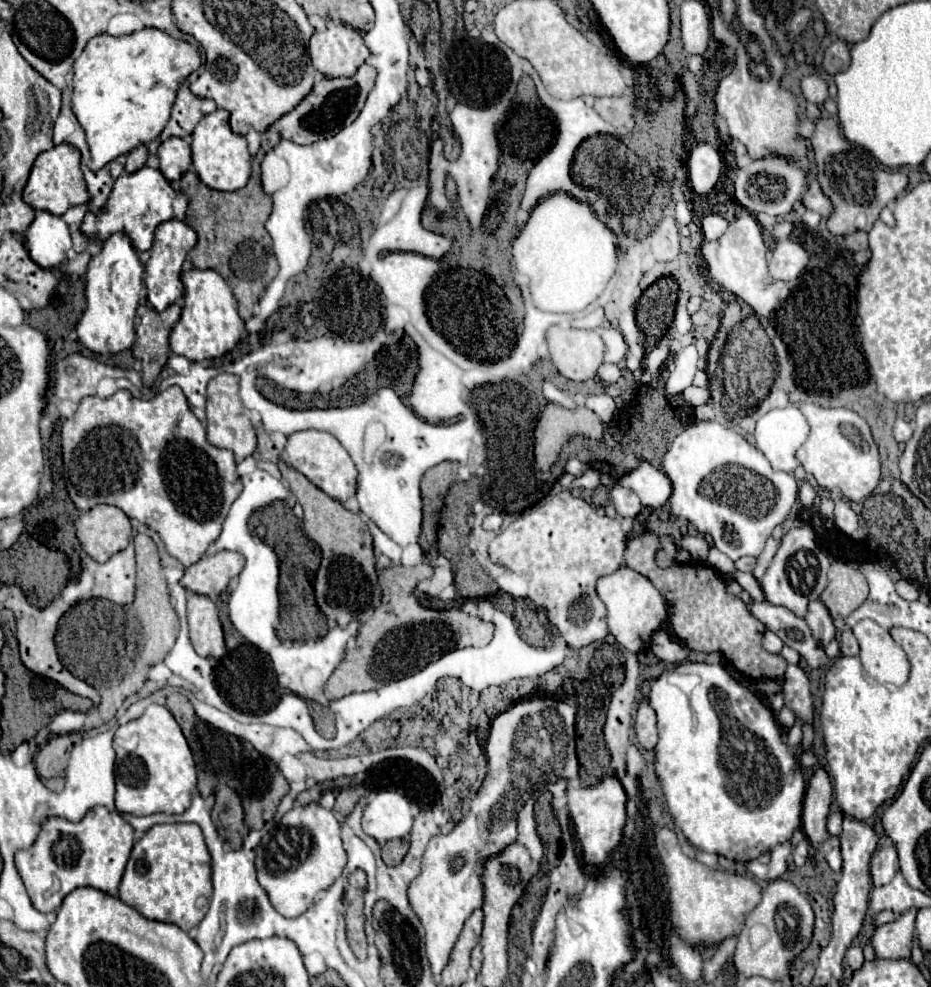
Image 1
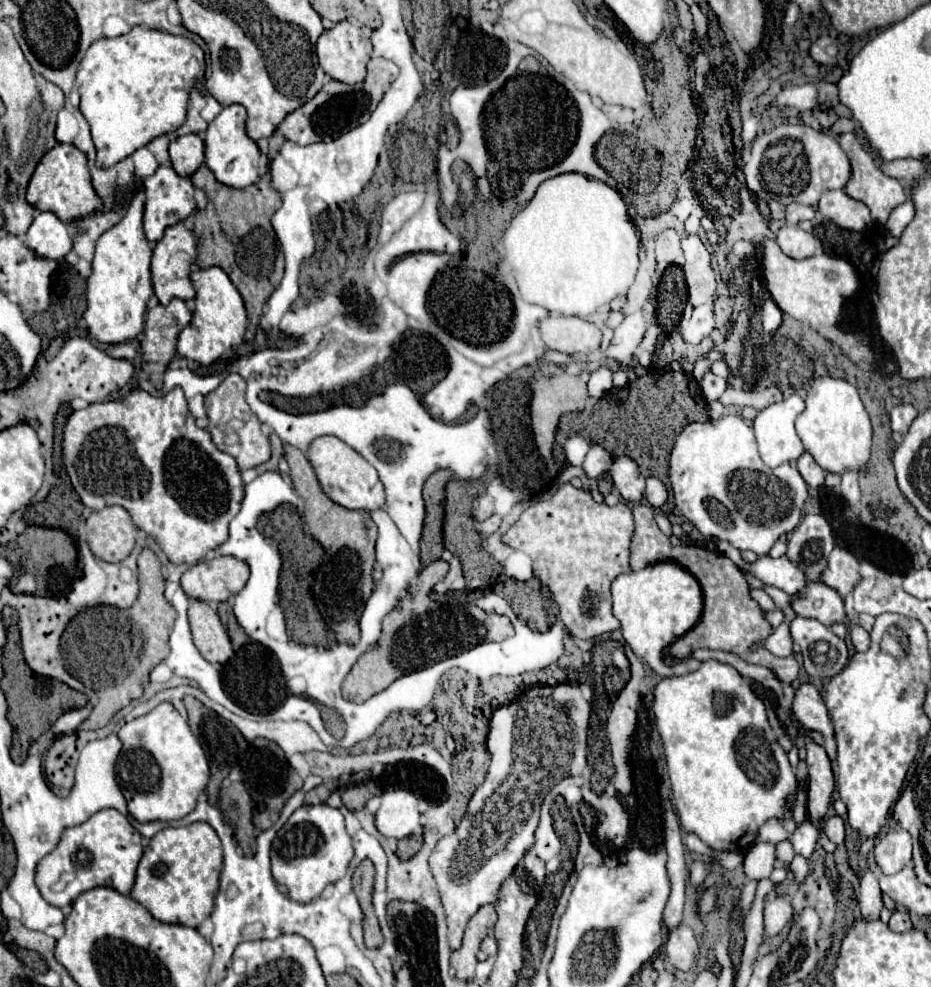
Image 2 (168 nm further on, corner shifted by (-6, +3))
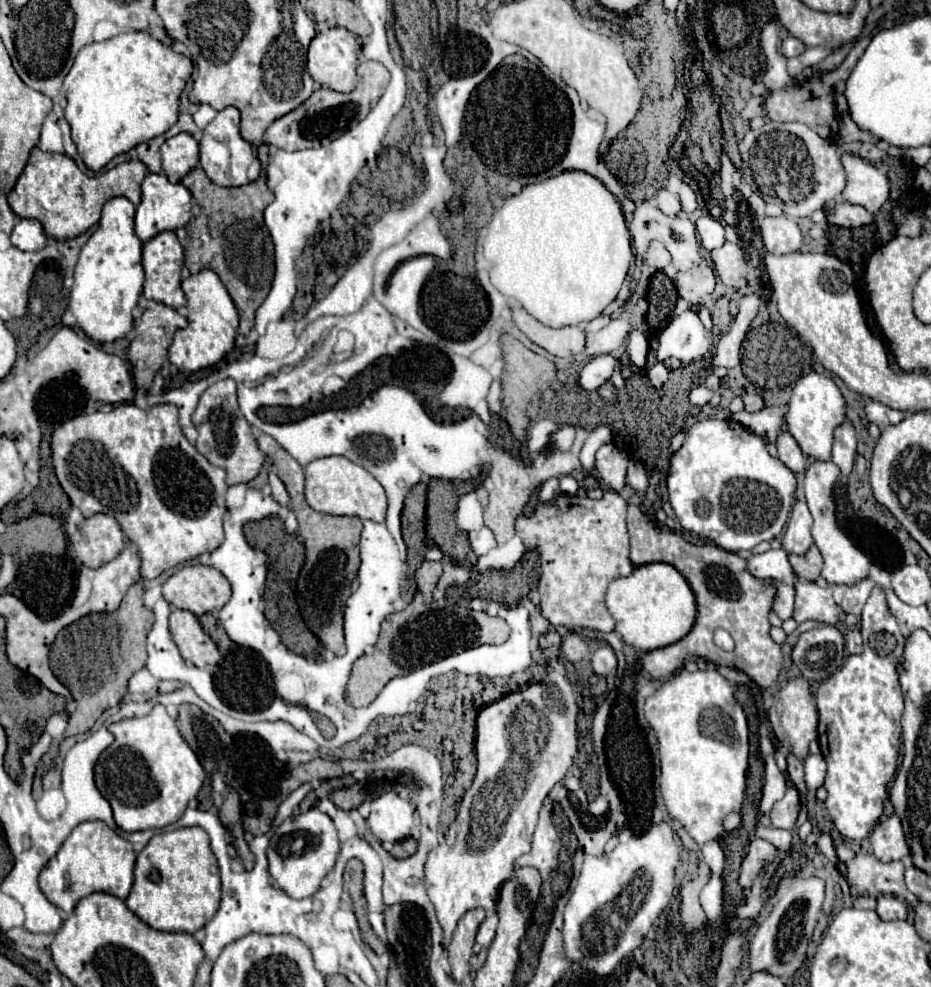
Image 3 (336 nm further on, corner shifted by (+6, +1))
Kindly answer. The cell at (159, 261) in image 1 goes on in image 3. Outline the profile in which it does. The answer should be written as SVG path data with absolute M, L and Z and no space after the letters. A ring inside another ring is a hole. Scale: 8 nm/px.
M162 231L142 247L142 267L146 273L144 281L144 297L164 303L168 307L180 307L186 305L186 297L181 287L182 261L184 261L184 249L176 237L174 231Z

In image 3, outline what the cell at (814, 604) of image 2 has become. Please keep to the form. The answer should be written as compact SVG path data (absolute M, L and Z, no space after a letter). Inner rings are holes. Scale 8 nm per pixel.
M800 579L796 583L796 603L792 617L798 623L814 619L826 625L834 625L838 621L838 605L832 599L832 591L826 585Z

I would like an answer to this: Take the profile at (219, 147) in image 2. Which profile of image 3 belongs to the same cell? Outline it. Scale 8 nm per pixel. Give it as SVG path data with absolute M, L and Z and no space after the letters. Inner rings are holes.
M226 107L218 111L218 115L204 127L204 135L200 141L200 163L206 171L208 179L220 187L240 187L248 183L246 171L254 159L250 143L240 137L240 111L236 107Z

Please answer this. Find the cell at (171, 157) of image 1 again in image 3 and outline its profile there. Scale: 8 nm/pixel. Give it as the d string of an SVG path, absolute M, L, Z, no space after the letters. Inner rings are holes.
M188 133L170 137L160 147L162 169L172 183L180 183L182 177L198 163L198 143Z

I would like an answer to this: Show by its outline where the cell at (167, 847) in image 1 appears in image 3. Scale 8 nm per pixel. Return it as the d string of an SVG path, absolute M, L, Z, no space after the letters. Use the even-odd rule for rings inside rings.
M184 827L154 835L138 853L134 867L134 885L126 905L146 925L158 931L194 933L212 915L220 903L220 875L216 857L210 851L208 833L200 827Z

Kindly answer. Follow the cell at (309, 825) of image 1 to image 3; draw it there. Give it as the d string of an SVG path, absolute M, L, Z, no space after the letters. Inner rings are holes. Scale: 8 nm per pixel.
M312 807L306 813L288 817L274 831L270 839L270 847L268 847L270 875L276 881L276 885L284 889L284 893L288 893L292 899L312 897L318 891L320 881L332 871L338 851L340 851L338 833L332 819L320 809Z

